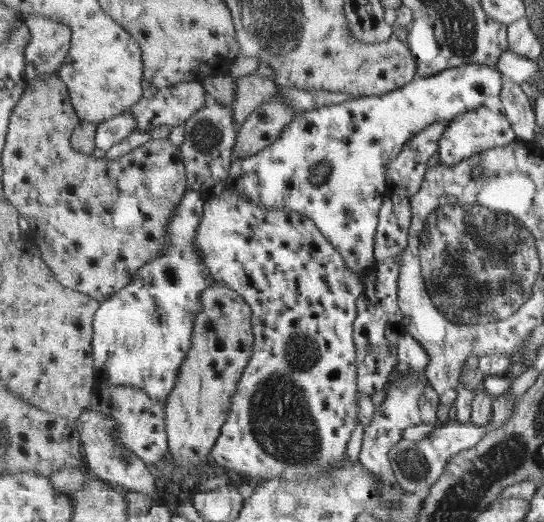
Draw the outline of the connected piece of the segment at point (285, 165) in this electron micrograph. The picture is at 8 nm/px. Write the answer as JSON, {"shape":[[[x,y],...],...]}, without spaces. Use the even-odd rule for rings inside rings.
{"shape":[[[466,64],[429,77],[418,75],[405,87],[385,95],[371,94],[369,97],[348,99],[340,104],[305,111],[296,115],[294,122],[286,125],[286,130],[282,131],[274,144],[249,158],[234,159],[224,190],[228,194],[238,192],[240,196],[246,196],[250,202],[260,204],[262,208],[290,208],[292,212],[310,216],[318,224],[318,228],[322,228],[322,234],[334,244],[334,248],[338,248],[338,252],[346,256],[346,266],[352,272],[374,268],[378,262],[374,252],[374,238],[378,232],[386,191],[389,190],[389,180],[386,178],[389,164],[398,158],[399,152],[402,152],[412,136],[416,136],[416,133],[422,132],[430,124],[451,122],[459,115],[481,107],[488,96],[501,96],[504,79],[497,67]],[[318,164],[328,164],[332,168],[326,182],[322,182],[320,186],[312,182],[312,166],[316,168]]]}

